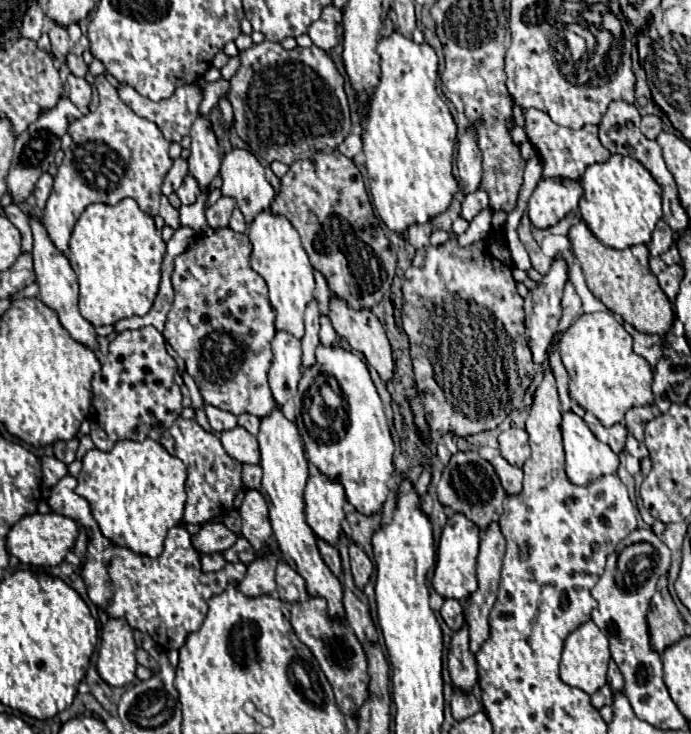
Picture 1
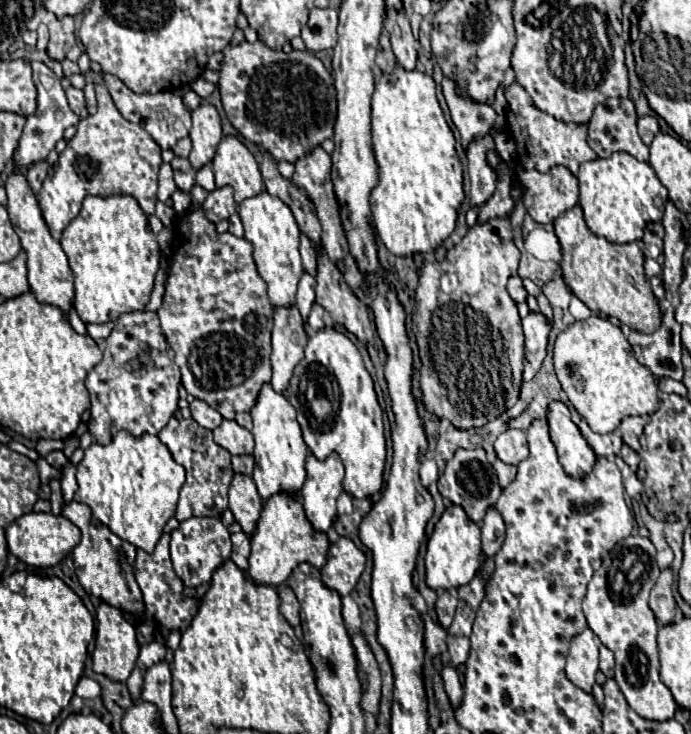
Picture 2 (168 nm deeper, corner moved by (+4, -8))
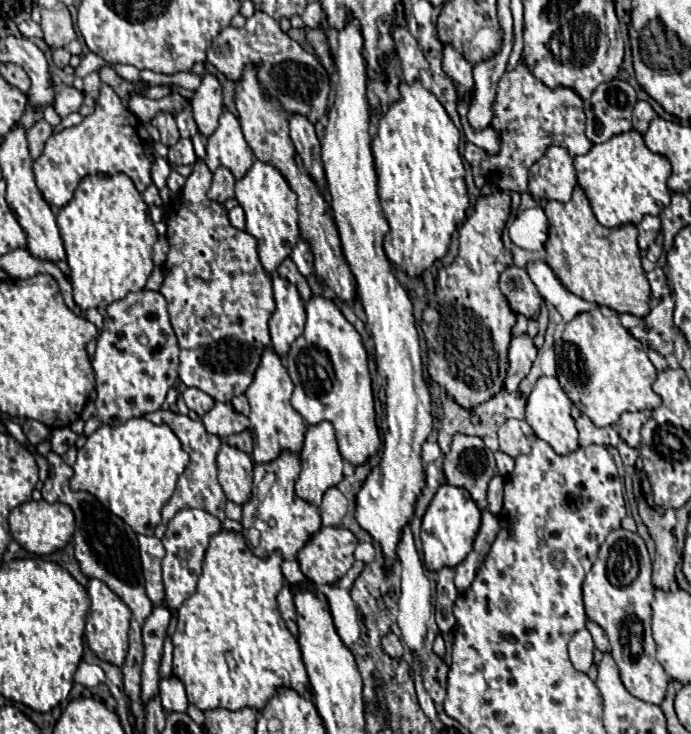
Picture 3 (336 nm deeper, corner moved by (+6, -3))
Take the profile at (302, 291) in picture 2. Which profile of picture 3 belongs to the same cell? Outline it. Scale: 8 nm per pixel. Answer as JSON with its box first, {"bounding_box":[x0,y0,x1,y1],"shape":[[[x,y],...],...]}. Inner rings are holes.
{"bounding_box":[292,239,314,275],"shape":[[[298,239],[296,247],[292,249],[292,261],[298,265],[298,271],[302,275],[310,275],[314,271],[314,257],[312,257],[312,249],[310,249],[310,243],[306,239]]]}

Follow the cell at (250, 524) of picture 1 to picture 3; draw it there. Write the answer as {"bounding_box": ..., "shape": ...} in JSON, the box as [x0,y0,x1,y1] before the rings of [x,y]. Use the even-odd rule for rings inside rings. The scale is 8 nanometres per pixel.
{"bounding_box":[216,441,252,505],"shape":[[[222,441],[222,447],[216,457],[216,467],[218,483],[222,485],[224,495],[238,505],[244,505],[250,499],[252,491],[252,457]]]}

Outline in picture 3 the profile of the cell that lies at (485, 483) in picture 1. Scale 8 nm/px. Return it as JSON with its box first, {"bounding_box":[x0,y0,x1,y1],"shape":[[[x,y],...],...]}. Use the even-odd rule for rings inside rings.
{"bounding_box":[444,433,496,507],"shape":[[[458,433],[450,453],[444,457],[444,475],[450,485],[464,487],[482,507],[488,483],[496,475],[496,461],[480,437]]]}

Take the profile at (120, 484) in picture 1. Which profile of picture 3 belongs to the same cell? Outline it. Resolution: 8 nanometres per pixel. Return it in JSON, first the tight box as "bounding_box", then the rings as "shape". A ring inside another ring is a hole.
{"bounding_box":[70,419,188,535],"shape":[[[128,419],[116,427],[102,425],[86,439],[72,467],[74,477],[70,479],[70,489],[92,493],[114,515],[124,519],[132,531],[154,535],[162,519],[162,505],[172,497],[186,465],[188,453],[184,453],[180,439],[166,423],[154,425],[146,419]]]}

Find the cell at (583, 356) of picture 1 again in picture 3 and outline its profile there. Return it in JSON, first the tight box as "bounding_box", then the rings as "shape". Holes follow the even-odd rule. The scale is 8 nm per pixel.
{"bounding_box":[556,309,660,427],"shape":[[[598,309],[576,315],[572,321],[564,325],[562,337],[556,343],[556,369],[558,381],[572,403],[590,417],[596,427],[614,425],[624,411],[654,411],[660,407],[660,397],[652,391],[652,383],[656,381],[656,367],[646,355],[644,345],[634,339],[628,329],[622,327],[618,315],[604,317]]]}

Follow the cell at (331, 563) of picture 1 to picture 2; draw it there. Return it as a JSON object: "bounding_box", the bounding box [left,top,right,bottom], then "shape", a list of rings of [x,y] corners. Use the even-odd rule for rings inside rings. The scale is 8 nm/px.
{"bounding_box":[248,494,330,588],"shape":[[[276,494],[264,504],[262,516],[256,526],[256,534],[250,538],[250,542],[252,542],[250,568],[248,568],[250,580],[254,584],[266,584],[274,588],[280,586],[300,562],[308,562],[316,568],[324,568],[330,548],[326,534],[316,532],[312,524],[306,520],[300,500],[288,494]]]}

